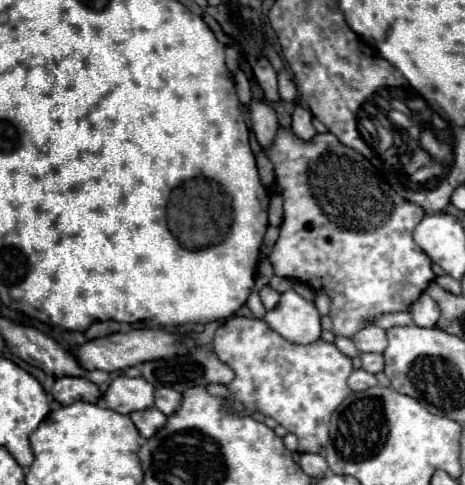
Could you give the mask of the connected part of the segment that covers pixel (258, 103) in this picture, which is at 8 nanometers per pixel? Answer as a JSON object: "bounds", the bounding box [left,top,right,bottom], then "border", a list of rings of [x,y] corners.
{"bounds":[249,100,279,148],"border":[[[251,100],[249,102],[249,112],[251,112],[251,126],[253,126],[253,132],[259,140],[259,144],[263,148],[267,148],[273,138],[275,138],[275,132],[279,128],[279,122],[277,122],[277,114],[275,110],[263,102],[263,100]]]}

